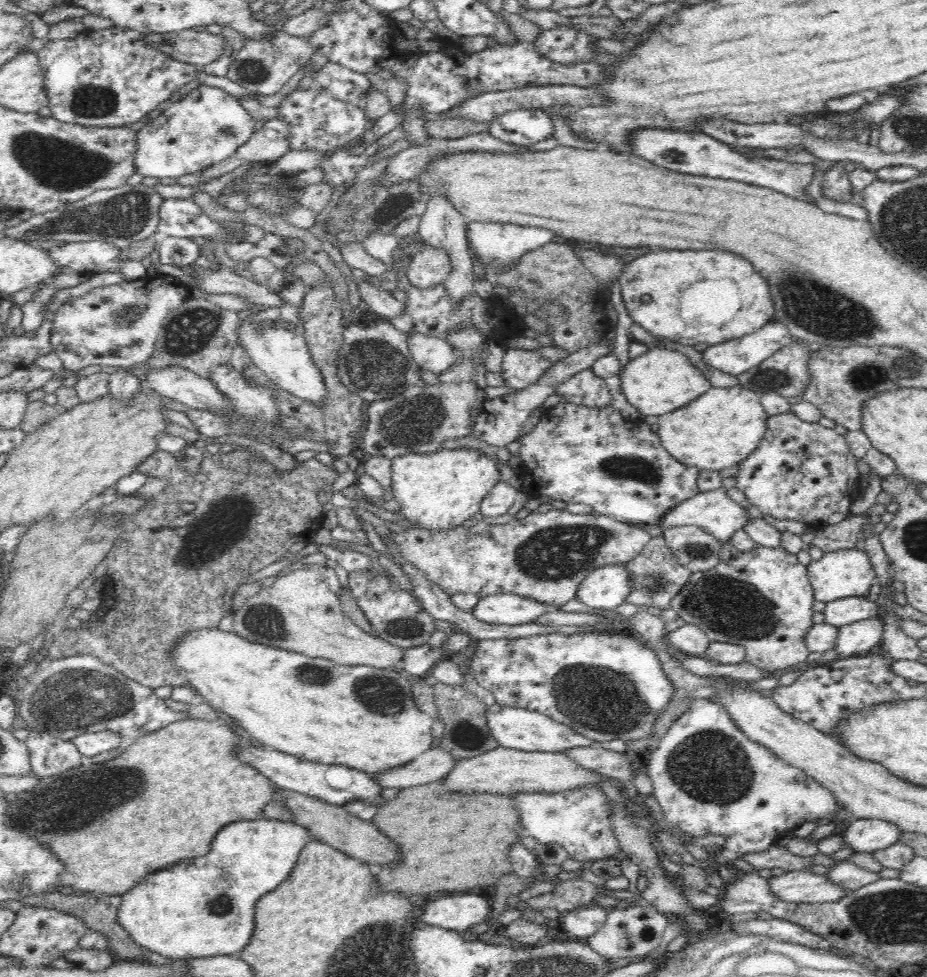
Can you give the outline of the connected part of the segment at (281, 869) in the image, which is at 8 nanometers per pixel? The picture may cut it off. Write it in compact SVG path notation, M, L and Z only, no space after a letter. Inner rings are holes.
M272 819L239 821L224 826L216 834L210 852L202 858L186 858L164 868L144 875L132 890L122 895L116 921L130 933L140 947L158 953L163 957L184 961L190 958L216 957L217 955L238 955L252 940L256 902L280 886L292 872L304 846L310 842L310 833L303 826ZM240 842L244 848L238 852ZM222 892L230 898L218 898Z

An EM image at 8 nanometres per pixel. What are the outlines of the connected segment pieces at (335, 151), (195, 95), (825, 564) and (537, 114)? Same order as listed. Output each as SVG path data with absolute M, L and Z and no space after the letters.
M313 82L309 88L298 86L287 94L277 107L277 118L289 124L288 142L291 150L310 149L327 152L328 156L317 166L318 169L323 170L323 182L333 186L335 192L340 188L344 188L342 190L344 193L353 189L358 172L370 164L369 156L365 153L356 155L350 151L350 142L360 137L368 127L363 107L338 100L326 89L322 89L318 83Z
M201 84L182 96L180 100L169 104L162 114L136 131L138 135L136 156L134 156L136 172L159 179L177 179L184 174L201 172L204 168L226 160L238 150L239 146L246 144L254 134L254 124L255 120L242 107L238 98L225 90Z
M856 547L824 553L819 560L812 560L807 567L814 598L825 603L848 597L864 597L868 595L870 586L877 581L870 557L866 551Z
M520 109L497 116L490 123L489 131L498 140L528 146L552 137L554 124L550 116L540 109Z

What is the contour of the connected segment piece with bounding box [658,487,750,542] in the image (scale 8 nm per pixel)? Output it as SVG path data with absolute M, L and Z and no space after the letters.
M719 487L716 490L695 494L692 498L684 500L684 502L680 502L676 506L672 506L664 514L664 520L658 526L665 531L675 526L694 525L711 534L714 538L721 539L725 542L728 538L732 538L736 530L742 530L750 522L748 511L730 499L726 491L723 487Z

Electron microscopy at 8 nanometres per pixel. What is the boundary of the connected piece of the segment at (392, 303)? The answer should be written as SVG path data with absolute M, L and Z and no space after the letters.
M363 280L357 281L357 288L368 310L385 316L388 320L406 313L405 302L392 297L390 292Z

